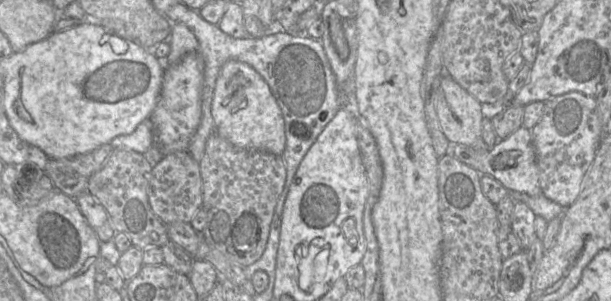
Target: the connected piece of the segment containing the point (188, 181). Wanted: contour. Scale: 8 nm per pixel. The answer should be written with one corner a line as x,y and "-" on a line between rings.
188,151
165,155
153,165
148,183
148,201
153,213
165,224
190,223
202,207
202,179
199,163

